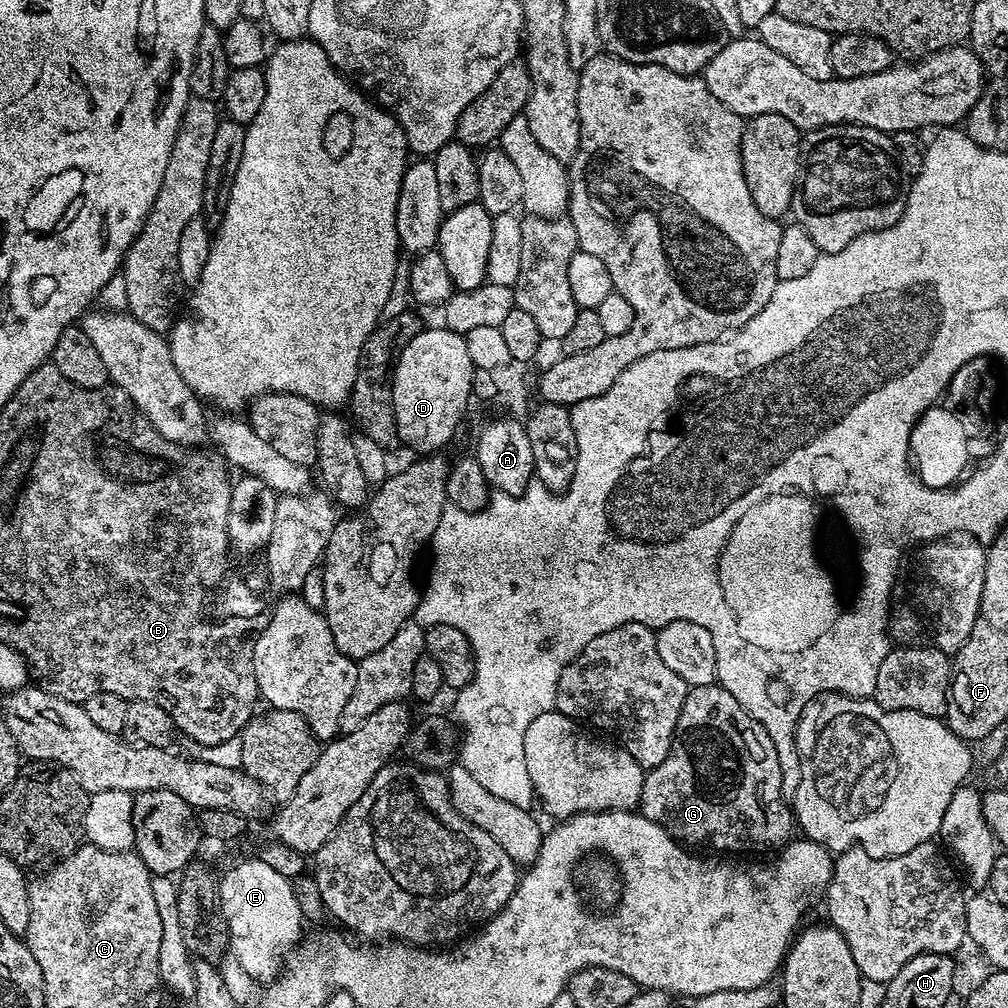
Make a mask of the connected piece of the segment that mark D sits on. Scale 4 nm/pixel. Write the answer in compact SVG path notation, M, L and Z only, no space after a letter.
M445 326L439 328L425 327L402 350L396 360L392 374L392 397L394 398L394 418L396 419L396 434L399 443L409 444L417 448L420 454L436 454L441 451L443 444L452 440L464 411L468 408L468 400L472 395L472 359L466 350L464 336Z

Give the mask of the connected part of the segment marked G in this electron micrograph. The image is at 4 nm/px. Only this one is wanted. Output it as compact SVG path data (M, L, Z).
M714 683L697 688L689 687L688 697L682 706L682 714L676 723L676 736L672 739L670 754L666 754L666 758L658 767L647 769L638 811L641 816L650 818L650 822L658 822L658 826L662 826L675 840L679 840L685 846L695 846L697 849L717 848L720 851L717 853L720 854L760 852L763 848L776 850L789 843L790 837L793 835L793 833L791 834L792 828L794 832L794 812L789 801L788 804L784 801L784 791L786 791L786 788L782 778L782 770L778 766L778 750L774 750L774 742L770 742L770 734L766 734L763 726L739 704L737 698L734 698L729 690L722 688L718 683Z

